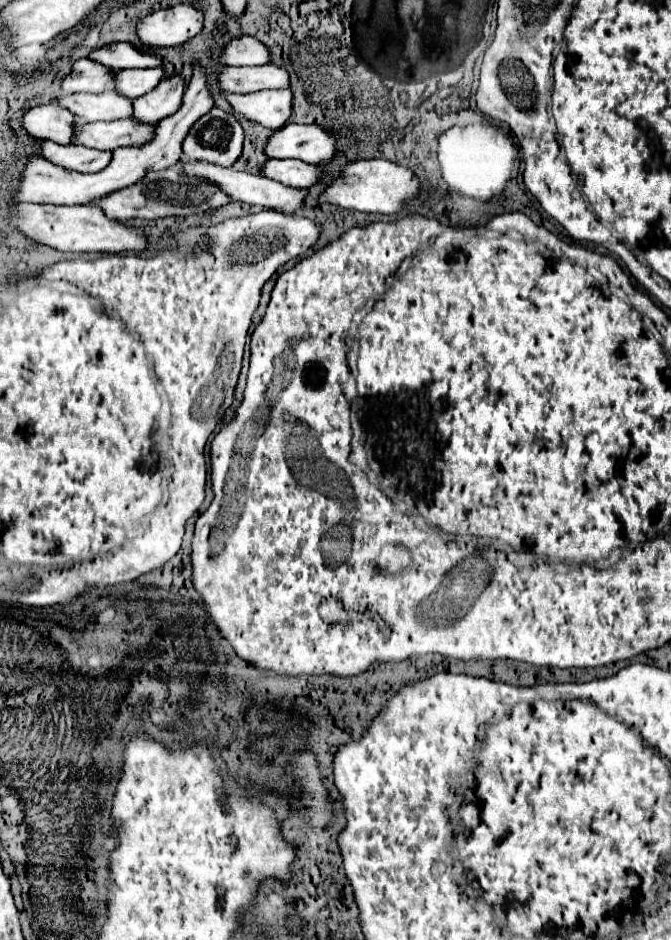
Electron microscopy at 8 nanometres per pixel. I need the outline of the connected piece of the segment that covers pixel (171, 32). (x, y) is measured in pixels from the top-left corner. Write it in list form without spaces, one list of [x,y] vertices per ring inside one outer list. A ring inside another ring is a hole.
[[[175,5],[141,17],[135,29],[145,49],[177,47],[203,31],[203,11],[193,5]]]

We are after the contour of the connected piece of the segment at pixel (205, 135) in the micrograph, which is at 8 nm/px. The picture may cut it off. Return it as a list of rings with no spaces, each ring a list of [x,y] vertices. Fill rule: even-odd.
[[[215,107],[191,127],[181,147],[189,159],[231,167],[241,157],[243,129],[233,115]]]

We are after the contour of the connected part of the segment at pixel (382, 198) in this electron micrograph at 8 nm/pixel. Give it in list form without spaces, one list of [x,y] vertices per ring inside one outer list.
[[[367,159],[367,161],[353,161],[341,167],[341,173],[337,175],[337,179],[329,187],[325,187],[323,195],[319,197],[319,203],[329,203],[341,209],[353,209],[363,213],[395,215],[419,191],[421,191],[419,181],[407,167],[395,165],[387,159]]]

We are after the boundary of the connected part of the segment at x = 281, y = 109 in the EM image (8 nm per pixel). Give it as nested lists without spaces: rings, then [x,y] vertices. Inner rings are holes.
[[[265,89],[245,95],[225,93],[223,97],[237,115],[267,129],[281,129],[291,117],[293,95],[289,89]]]

